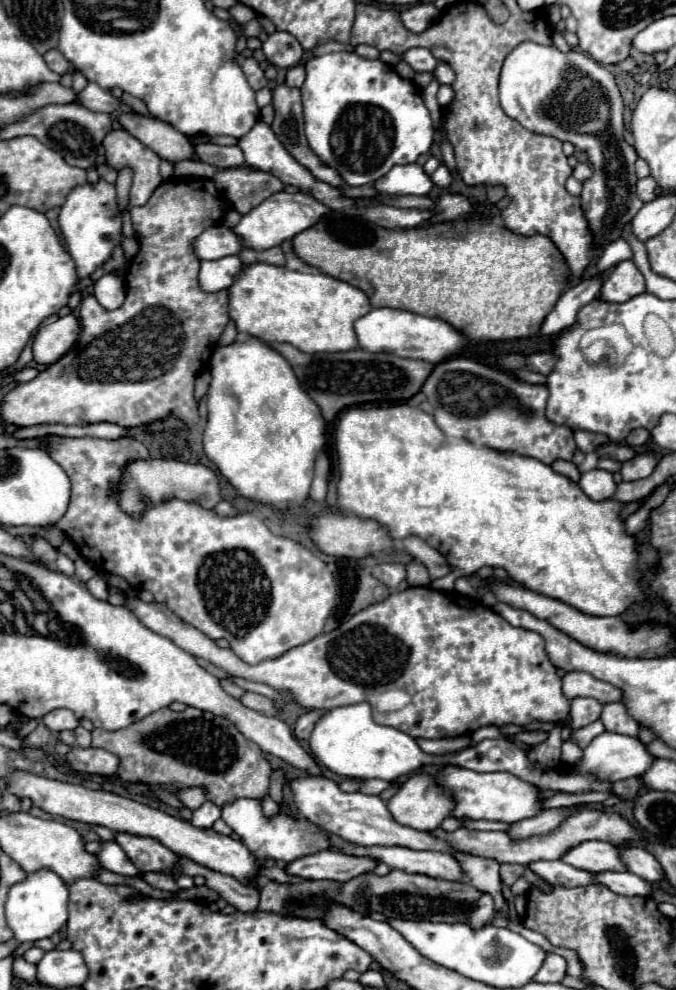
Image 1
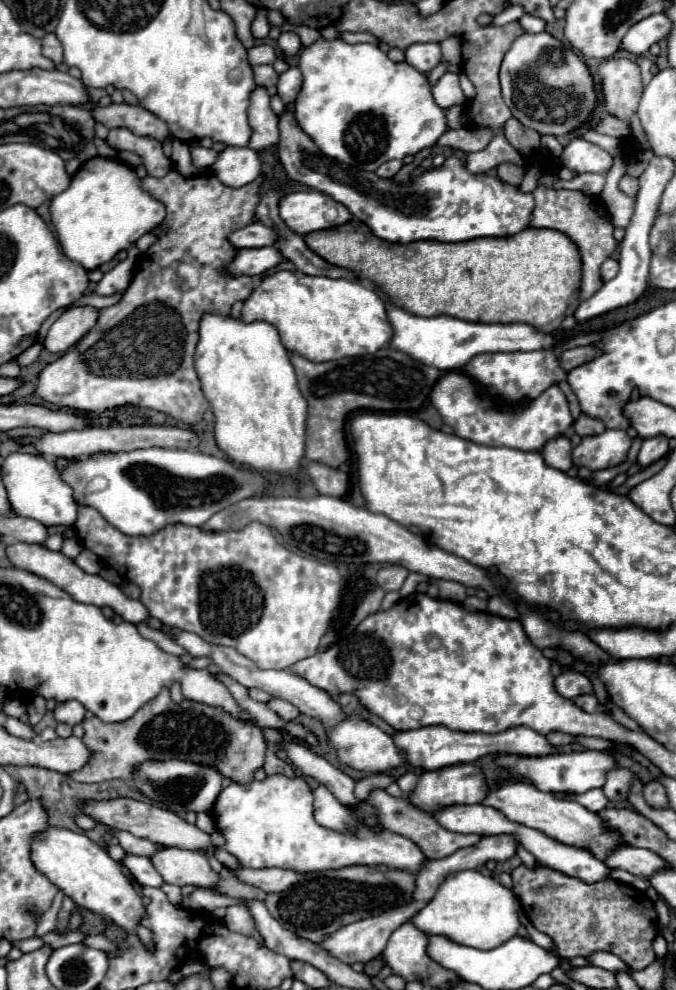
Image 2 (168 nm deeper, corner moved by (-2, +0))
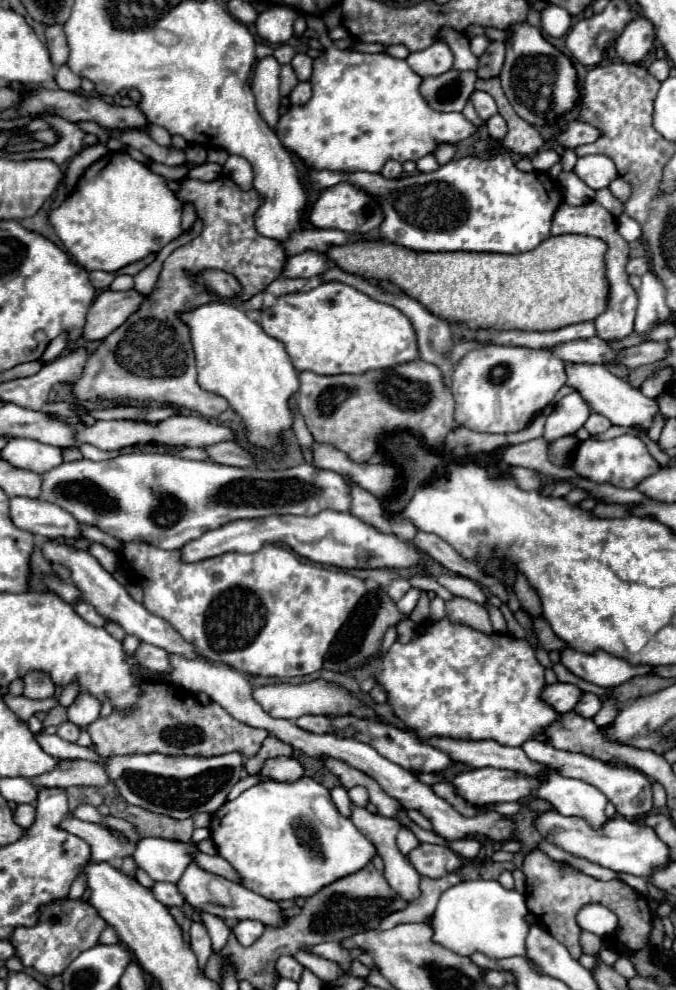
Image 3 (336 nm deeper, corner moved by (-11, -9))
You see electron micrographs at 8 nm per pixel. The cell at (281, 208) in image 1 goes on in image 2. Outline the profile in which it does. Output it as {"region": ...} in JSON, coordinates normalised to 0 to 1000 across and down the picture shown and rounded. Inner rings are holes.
{"region":[[[432,193],[414,203],[414,219],[441,237],[509,227],[521,215],[473,193]]]}

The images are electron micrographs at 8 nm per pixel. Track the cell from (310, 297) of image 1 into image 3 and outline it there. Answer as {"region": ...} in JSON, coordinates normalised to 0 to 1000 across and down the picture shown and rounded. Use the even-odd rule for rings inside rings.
{"region":[[[478,285],[457,295],[413,299],[407,309],[386,313],[383,327],[398,339],[422,347],[442,376],[537,378],[620,362],[614,333],[584,309],[558,305],[504,285]]]}

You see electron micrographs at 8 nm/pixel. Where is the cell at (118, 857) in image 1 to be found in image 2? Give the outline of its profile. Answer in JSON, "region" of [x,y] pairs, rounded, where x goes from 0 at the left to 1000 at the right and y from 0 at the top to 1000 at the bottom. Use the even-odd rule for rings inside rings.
{"region":[[[186,864],[186,868],[180,870],[195,882],[198,886],[210,892],[210,894],[222,894],[222,896],[240,896],[240,884],[225,876],[225,870],[216,866],[201,866],[201,864]]]}

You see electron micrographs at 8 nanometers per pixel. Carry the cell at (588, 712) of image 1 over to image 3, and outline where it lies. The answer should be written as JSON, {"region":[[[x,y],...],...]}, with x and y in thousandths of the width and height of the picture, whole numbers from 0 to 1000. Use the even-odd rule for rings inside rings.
{"region":[[[865,699],[865,701],[859,703],[859,707],[857,707],[857,711],[851,713],[851,719],[854,719],[857,723],[877,725],[877,723],[886,719],[886,715],[889,715],[886,703],[877,701],[877,699]]]}

